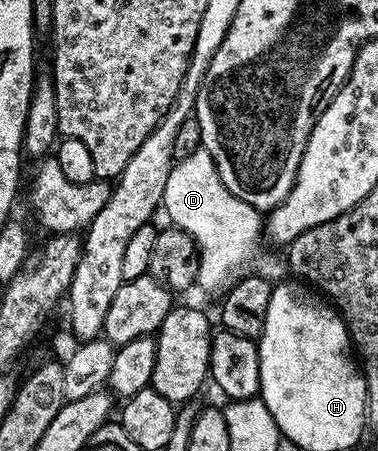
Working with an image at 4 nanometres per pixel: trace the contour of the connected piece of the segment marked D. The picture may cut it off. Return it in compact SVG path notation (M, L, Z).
M204 147L174 164L168 175L162 210L176 228L192 235L197 244L196 284L199 289L224 290L251 270L256 276L272 281L284 278L285 265L282 258L280 261L269 253L261 253L259 239L263 235L263 217L260 210L227 191L217 165Z

